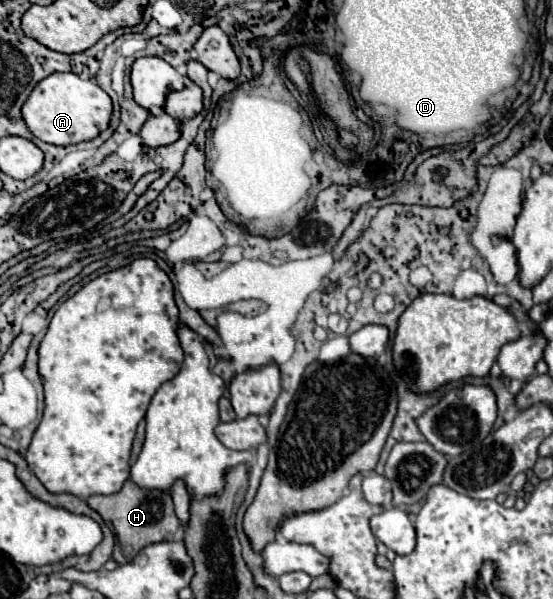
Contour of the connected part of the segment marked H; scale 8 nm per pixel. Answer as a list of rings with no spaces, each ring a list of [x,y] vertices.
[[[130,479],[124,483],[124,487],[118,493],[114,493],[114,495],[92,495],[86,499],[86,503],[96,513],[100,513],[104,523],[112,523],[116,539],[118,539],[120,553],[124,557],[124,559],[114,559],[118,565],[126,565],[128,561],[132,561],[134,555],[146,545],[152,545],[158,541],[172,541],[172,535],[180,527],[180,521],[174,513],[174,505],[172,505],[172,495],[160,493],[160,491],[140,489]]]

